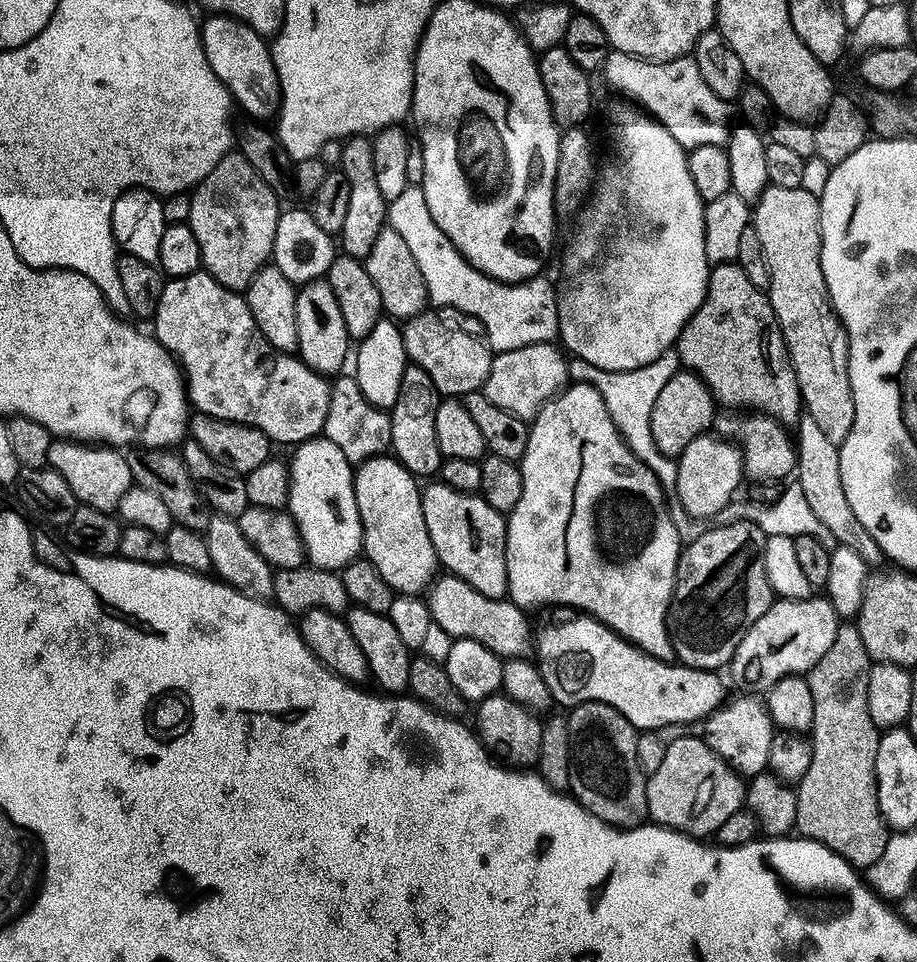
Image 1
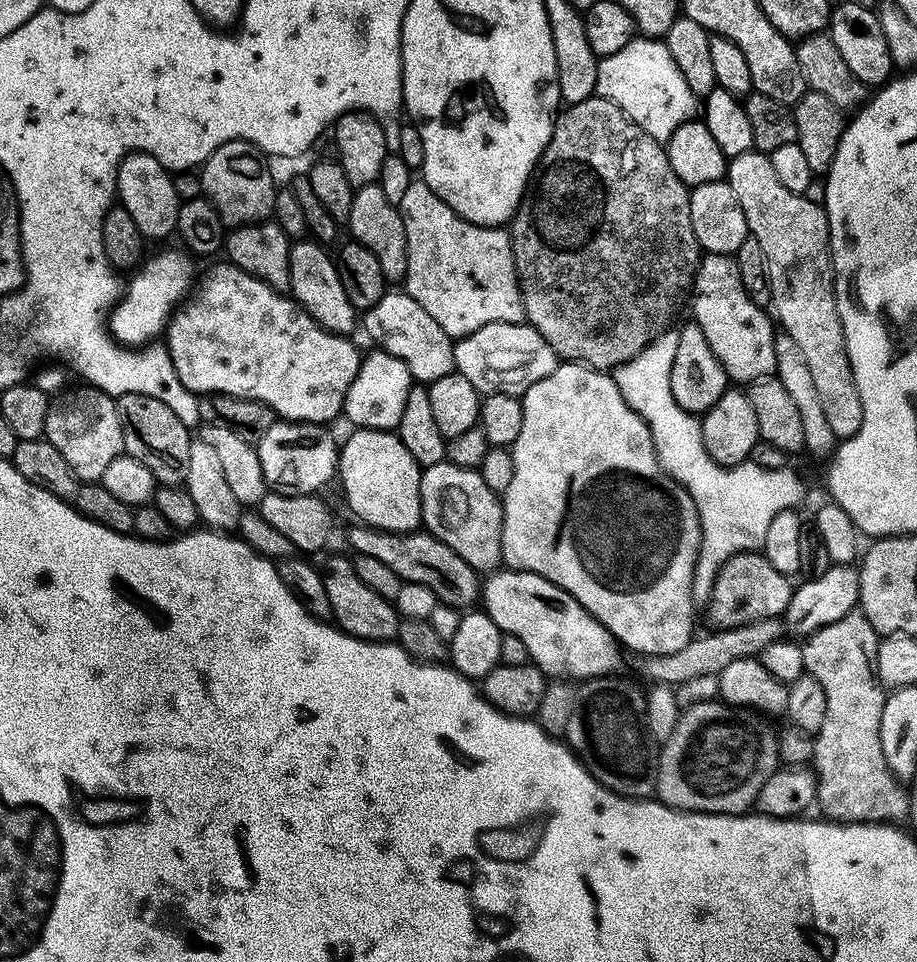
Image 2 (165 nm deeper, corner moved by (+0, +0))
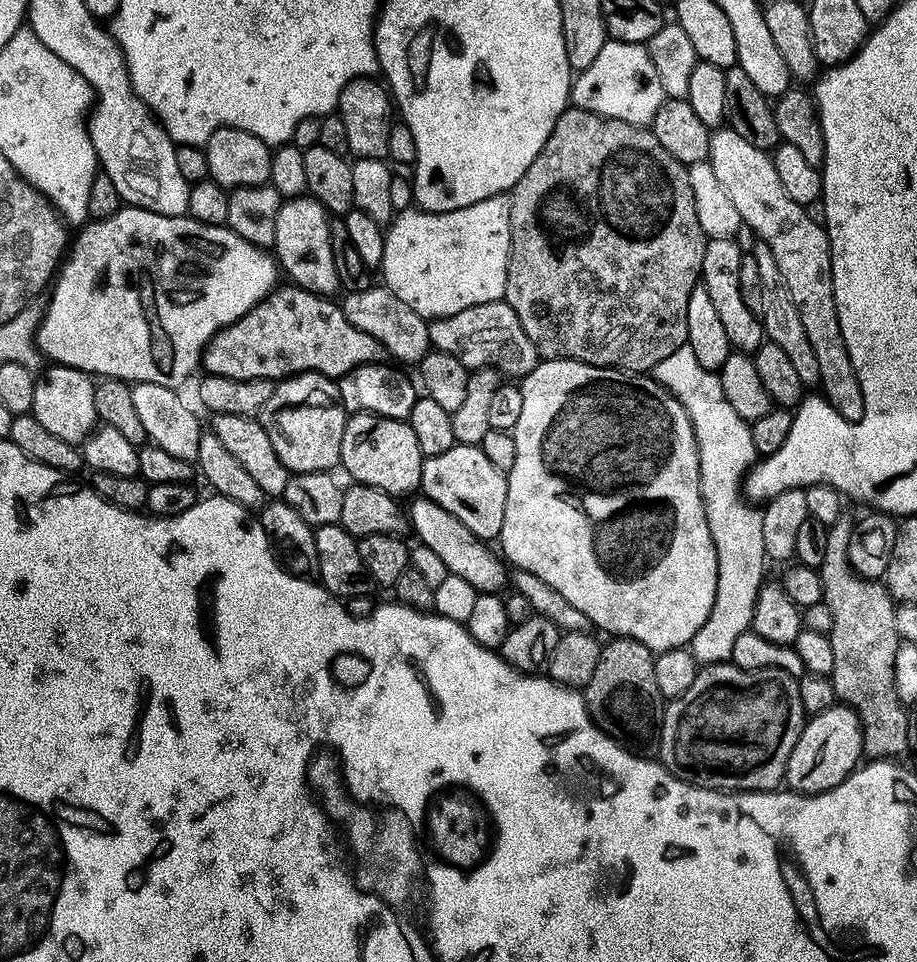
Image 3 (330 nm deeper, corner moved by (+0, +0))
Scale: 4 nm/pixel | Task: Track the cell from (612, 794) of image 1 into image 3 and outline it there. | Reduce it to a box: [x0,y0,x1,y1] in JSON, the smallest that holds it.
[582,636,666,754]

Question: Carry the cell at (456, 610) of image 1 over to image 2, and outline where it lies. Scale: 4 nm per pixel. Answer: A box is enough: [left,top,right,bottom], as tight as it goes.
[348,524,482,610]

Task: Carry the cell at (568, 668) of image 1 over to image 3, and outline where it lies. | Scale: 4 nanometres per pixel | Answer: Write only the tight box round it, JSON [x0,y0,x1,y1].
[406,494,506,593]

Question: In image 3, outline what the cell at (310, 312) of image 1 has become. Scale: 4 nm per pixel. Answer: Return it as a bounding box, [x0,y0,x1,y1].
[274,194,340,297]

